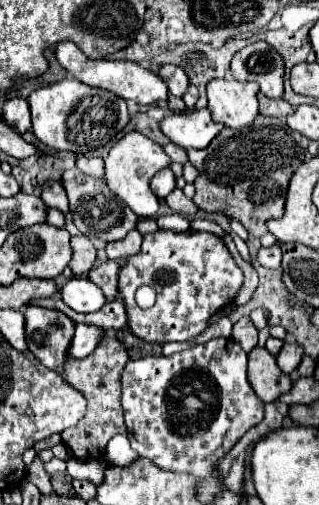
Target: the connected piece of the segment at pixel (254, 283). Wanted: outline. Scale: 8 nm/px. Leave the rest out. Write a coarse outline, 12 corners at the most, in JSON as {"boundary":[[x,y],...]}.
{"boundary":[[222,235],[228,251],[243,271],[244,283],[234,302],[244,305],[258,287],[258,273],[240,257],[232,237]]}

